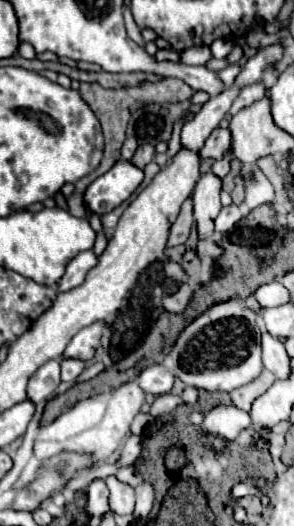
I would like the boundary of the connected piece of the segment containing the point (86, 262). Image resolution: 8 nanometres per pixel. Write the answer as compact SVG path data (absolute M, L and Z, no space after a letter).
M85 250L85 252L77 254L77 256L67 264L67 270L65 270L65 274L63 274L61 282L59 282L59 290L61 290L61 292L67 292L67 290L77 288L77 286L85 280L87 272L89 272L95 264L97 264L97 256L93 254L93 250Z

